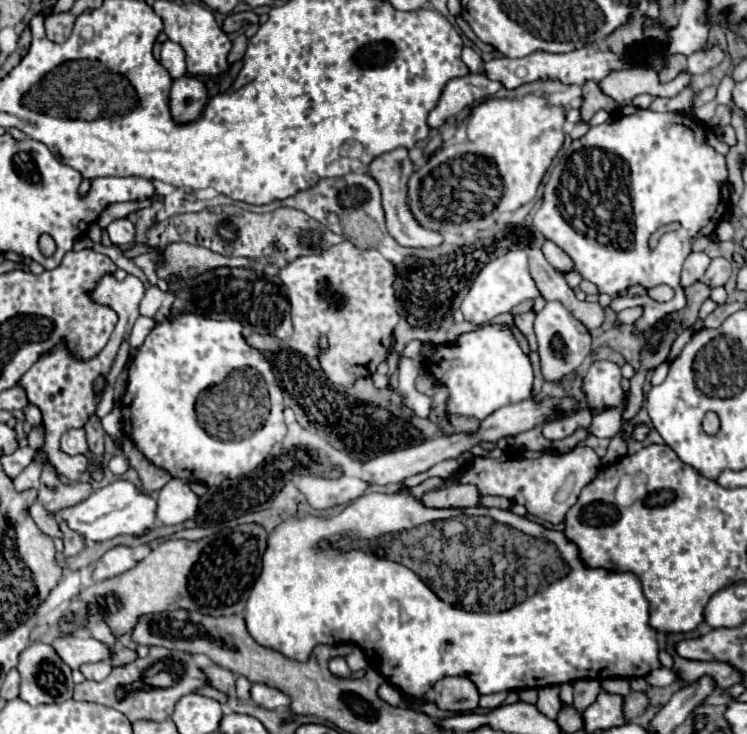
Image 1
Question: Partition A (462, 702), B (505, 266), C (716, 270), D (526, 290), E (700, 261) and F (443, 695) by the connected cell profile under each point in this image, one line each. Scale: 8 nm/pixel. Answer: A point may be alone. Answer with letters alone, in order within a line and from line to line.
A F
B D
C
E

